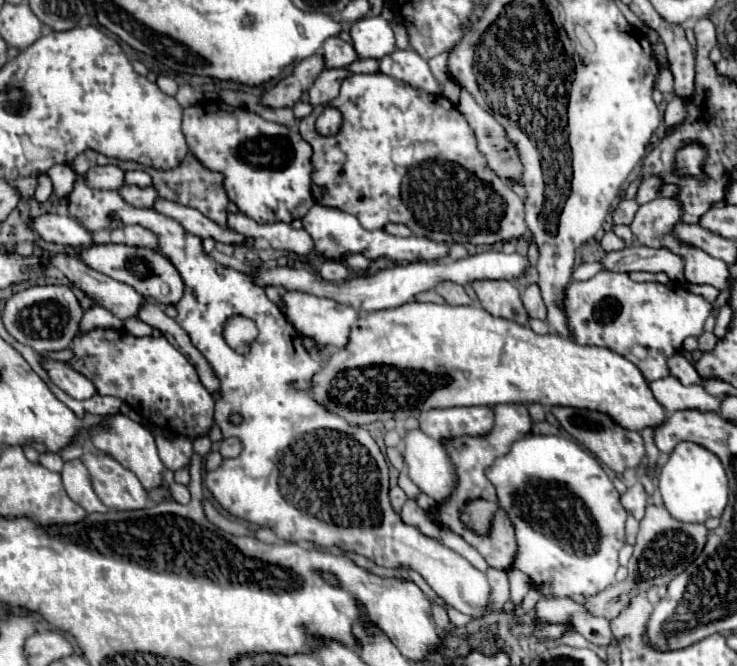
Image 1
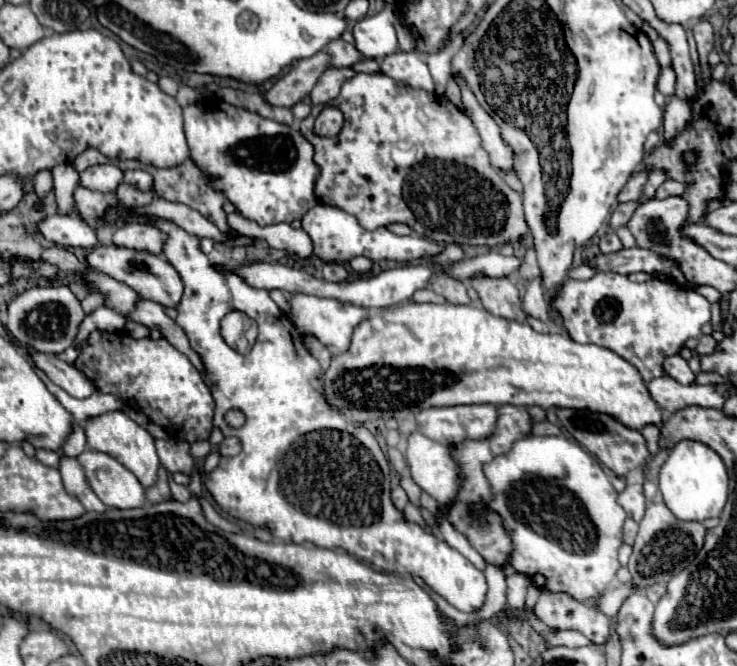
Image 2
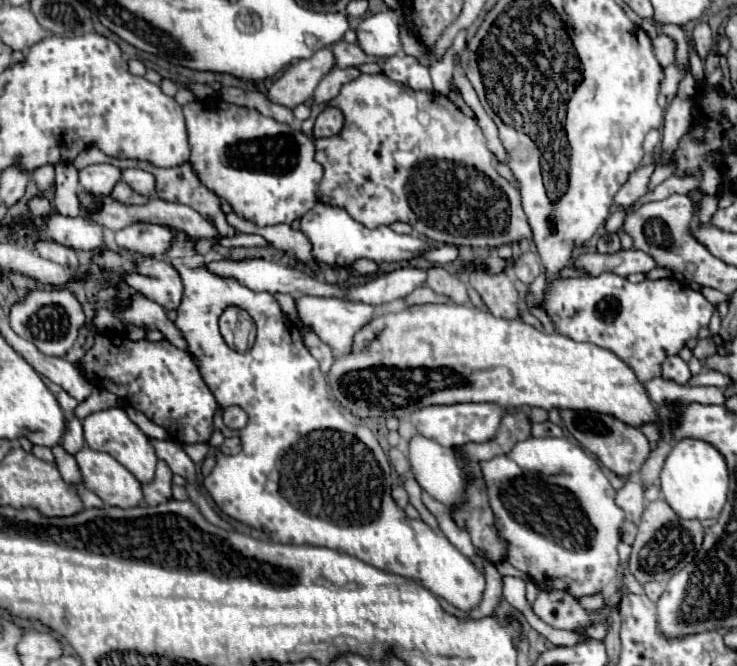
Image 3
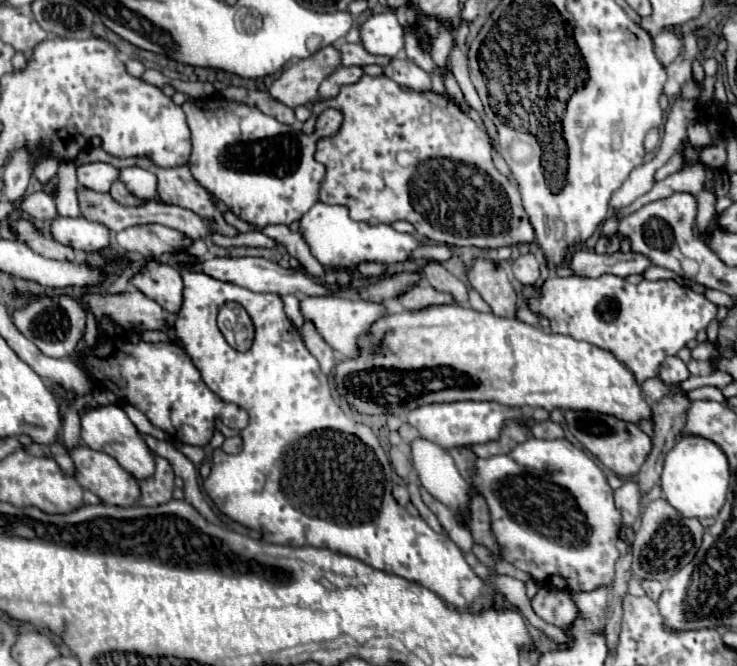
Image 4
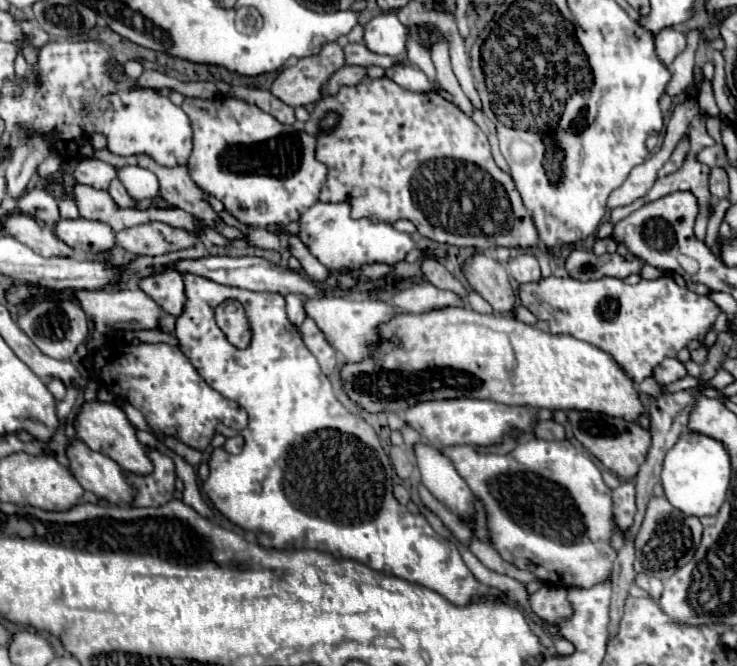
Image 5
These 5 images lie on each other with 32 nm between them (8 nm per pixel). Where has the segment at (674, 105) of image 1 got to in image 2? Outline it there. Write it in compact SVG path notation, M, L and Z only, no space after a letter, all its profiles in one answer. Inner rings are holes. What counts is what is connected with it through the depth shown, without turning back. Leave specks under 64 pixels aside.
M672 96L664 110L664 138L666 138L666 142L670 142L678 132L684 130L688 118L690 118L688 102L678 96Z

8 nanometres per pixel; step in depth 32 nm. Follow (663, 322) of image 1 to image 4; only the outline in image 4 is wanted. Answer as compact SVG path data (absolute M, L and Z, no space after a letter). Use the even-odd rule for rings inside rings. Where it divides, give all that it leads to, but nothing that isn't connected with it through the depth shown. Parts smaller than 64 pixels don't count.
M604 274L600 278L558 278L550 276L540 292L532 286L524 288L524 298L532 312L550 320L552 332L572 336L574 340L590 342L612 352L626 364L642 384L658 376L658 368L666 356L676 356L688 340L696 338L716 316L716 306L686 286L674 280L642 280L630 284L620 276Z

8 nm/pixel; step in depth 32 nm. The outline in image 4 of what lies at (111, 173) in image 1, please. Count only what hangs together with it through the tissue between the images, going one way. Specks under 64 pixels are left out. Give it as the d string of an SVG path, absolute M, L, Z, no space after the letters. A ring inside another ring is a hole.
M104 162L84 164L78 168L78 182L82 188L94 190L94 192L110 192L110 186L118 180L120 170L112 168Z

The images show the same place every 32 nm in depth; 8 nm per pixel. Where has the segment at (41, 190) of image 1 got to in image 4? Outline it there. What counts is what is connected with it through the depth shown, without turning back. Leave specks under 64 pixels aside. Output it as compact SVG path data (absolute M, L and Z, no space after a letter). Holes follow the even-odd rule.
M46 158L44 162L36 165L33 175L43 185L47 184L56 174L60 162L54 158Z

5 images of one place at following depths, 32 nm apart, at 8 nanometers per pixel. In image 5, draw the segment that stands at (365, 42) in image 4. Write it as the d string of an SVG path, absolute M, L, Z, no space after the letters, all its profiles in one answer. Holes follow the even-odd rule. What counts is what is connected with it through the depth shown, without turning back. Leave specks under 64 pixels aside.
M382 12L364 24L364 44L370 52L400 56L404 54L408 28L394 12Z

